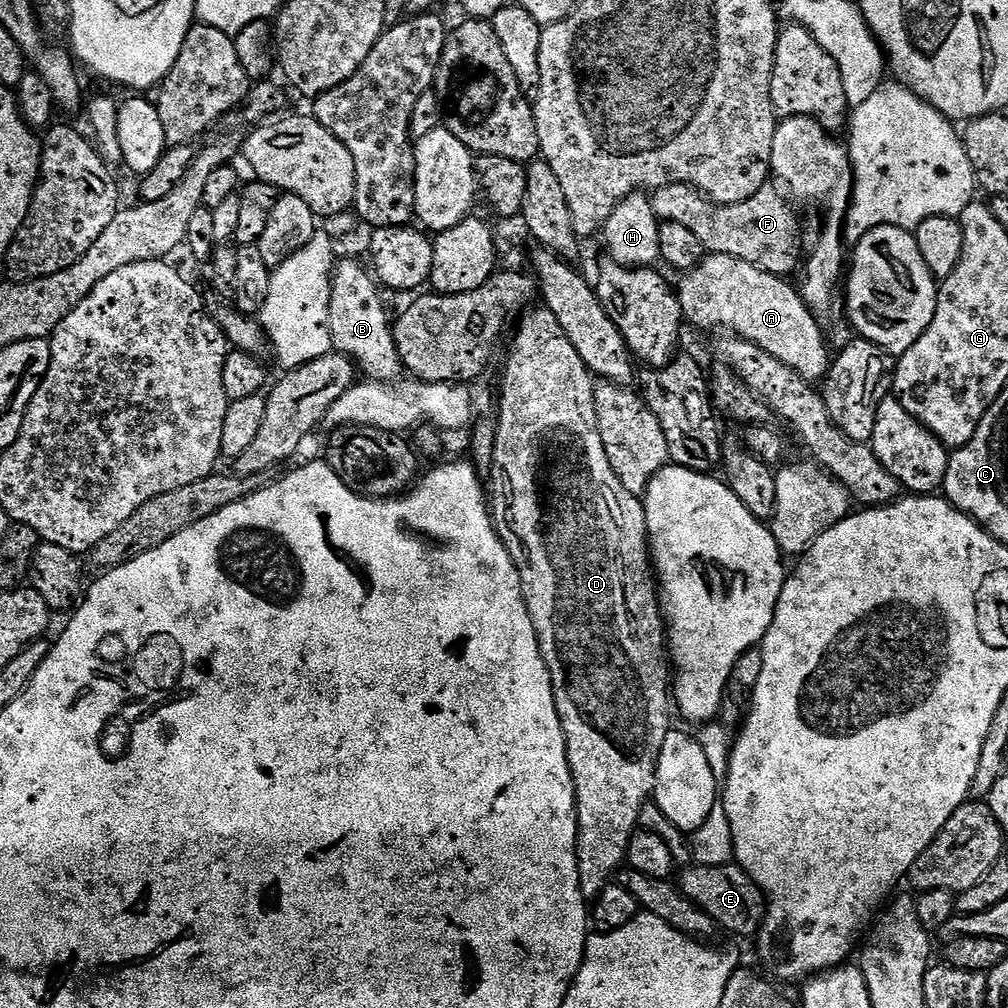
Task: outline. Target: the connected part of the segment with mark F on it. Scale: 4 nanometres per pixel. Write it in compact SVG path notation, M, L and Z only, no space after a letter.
M667 184L655 189L650 199L657 220L686 226L686 230L690 230L690 234L694 234L694 238L698 238L698 242L709 253L733 256L758 266L764 272L783 277L787 277L788 272L795 268L797 271L801 263L802 256L796 253L796 216L792 213L793 205L775 187L760 188L758 194L746 198L746 202L714 204L687 184Z

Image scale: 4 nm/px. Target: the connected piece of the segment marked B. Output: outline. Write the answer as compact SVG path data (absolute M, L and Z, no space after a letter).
M356 260L335 261L328 306L328 329L332 347L339 355L347 356L355 362L365 377L392 382L402 372L400 355L392 337L390 316L388 320L388 312L380 301L381 289L373 273L365 265L364 268Z

